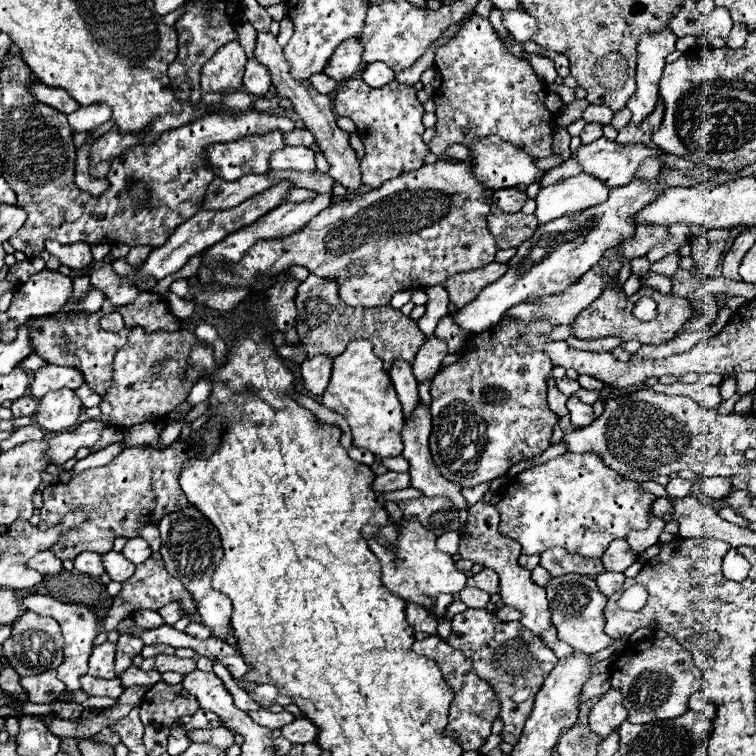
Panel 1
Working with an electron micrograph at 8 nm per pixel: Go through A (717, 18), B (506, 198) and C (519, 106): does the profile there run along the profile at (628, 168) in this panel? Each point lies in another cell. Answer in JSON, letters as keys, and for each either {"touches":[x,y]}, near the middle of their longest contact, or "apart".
{"A":"apart","B":"apart","C":"apart"}

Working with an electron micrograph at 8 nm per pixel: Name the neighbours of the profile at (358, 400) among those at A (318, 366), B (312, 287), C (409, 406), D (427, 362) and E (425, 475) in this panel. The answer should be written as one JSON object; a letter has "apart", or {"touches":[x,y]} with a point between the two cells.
{"A":{"touches":[330,378]},"B":{"touches":[373,351]},"C":{"touches":[397,395]},"D":"apart","E":{"touches":[401,438]}}

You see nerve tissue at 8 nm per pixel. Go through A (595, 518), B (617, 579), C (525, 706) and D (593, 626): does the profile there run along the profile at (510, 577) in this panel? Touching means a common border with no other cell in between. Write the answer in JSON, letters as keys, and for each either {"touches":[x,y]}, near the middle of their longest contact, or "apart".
{"A":{"touches":[506,535]},"B":"apart","C":{"touches":[529,630]},"D":{"touches":[548,605]}}

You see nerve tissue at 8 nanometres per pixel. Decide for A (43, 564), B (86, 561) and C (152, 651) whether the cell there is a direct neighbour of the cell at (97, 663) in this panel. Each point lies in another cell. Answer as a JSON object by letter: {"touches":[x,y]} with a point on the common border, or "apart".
{"A":"apart","B":"apart","C":"apart"}

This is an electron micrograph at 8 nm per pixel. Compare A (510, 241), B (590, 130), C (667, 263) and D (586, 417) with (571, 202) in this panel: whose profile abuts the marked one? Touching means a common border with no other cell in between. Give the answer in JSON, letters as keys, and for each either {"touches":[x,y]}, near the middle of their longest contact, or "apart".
{"A":{"touches":[536,219]},"B":"apart","C":"apart","D":"apart"}

